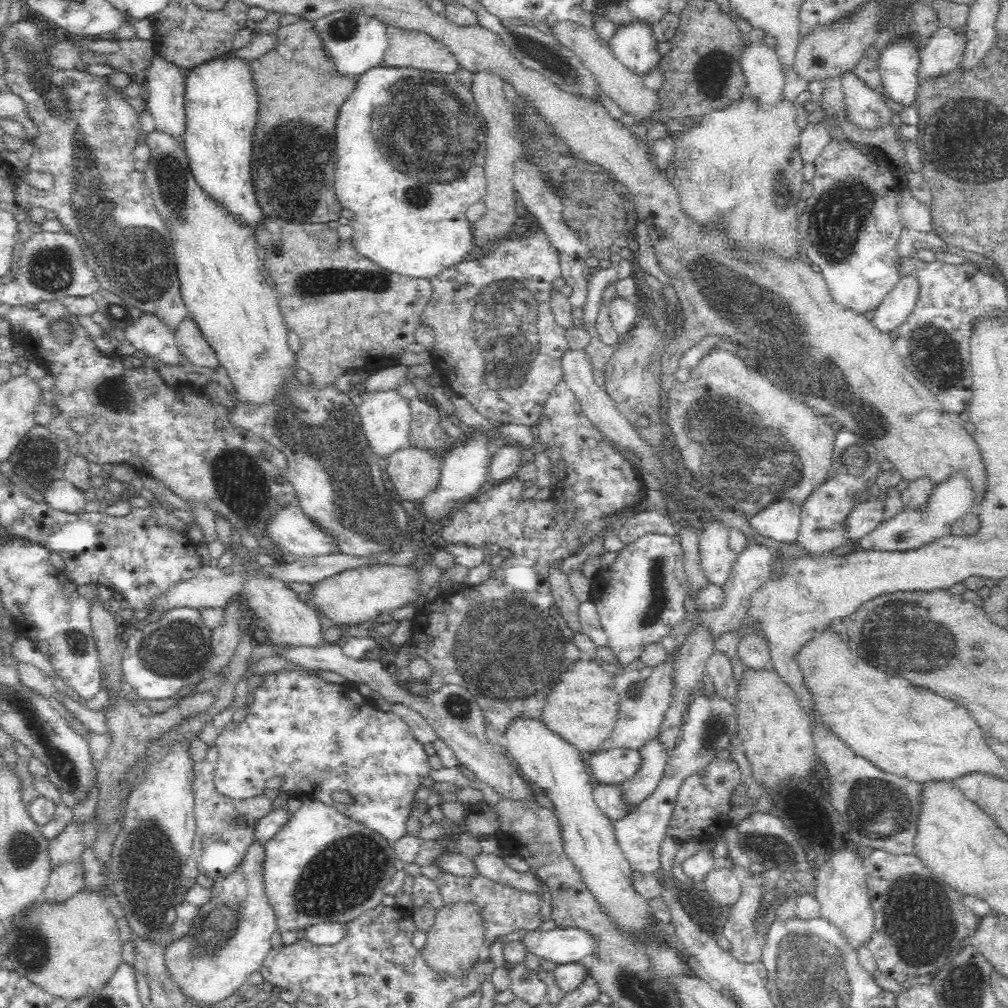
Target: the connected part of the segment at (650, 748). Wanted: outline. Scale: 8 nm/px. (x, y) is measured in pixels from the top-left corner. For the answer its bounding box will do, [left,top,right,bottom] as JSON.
[619,739,667,815]

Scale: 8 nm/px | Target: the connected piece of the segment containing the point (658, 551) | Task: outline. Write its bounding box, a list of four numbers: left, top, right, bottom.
[592,534,688,673]

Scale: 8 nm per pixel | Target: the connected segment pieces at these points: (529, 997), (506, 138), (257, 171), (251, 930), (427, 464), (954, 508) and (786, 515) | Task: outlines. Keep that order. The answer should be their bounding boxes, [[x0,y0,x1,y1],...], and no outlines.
[[508,964,546,1006],[471,70,521,250],[247,19,356,224],[164,843,276,1007],[386,447,440,500],[854,477,970,552],[749,501,801,542]]

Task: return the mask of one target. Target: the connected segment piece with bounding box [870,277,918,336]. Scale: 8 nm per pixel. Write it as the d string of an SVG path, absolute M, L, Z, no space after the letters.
M914 277L900 278L878 308L870 314L870 323L878 332L889 336L914 310L916 296L918 285Z

